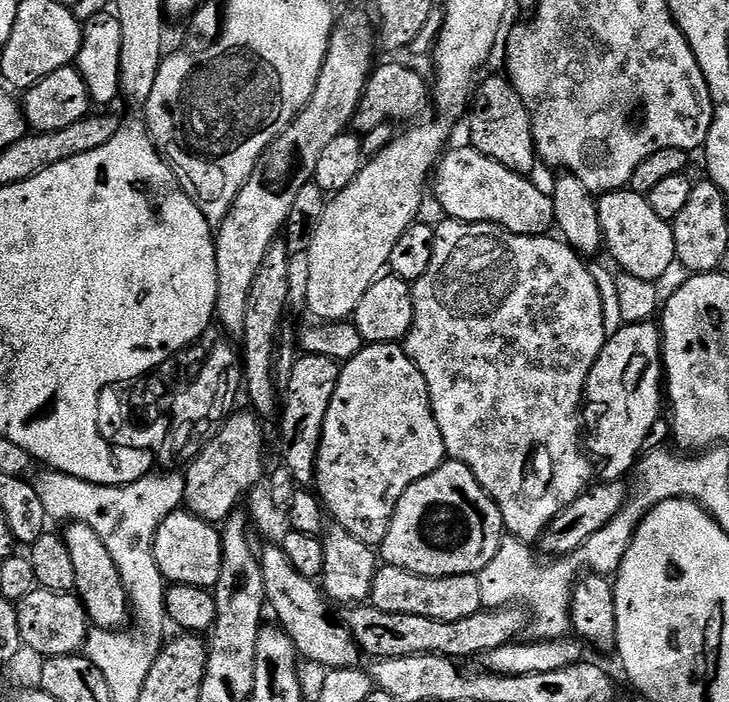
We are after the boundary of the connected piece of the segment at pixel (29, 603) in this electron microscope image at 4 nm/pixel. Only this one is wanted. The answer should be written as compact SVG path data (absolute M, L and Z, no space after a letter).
M37 586L16 604L18 634L25 649L37 652L40 658L74 656L88 640L90 621L79 596L67 592L51 592Z

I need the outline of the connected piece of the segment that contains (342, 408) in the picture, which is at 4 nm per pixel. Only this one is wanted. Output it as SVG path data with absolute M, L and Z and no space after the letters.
M399 343L394 344L365 344L364 349L354 358L343 361L338 378L338 386L334 390L334 398L330 398L330 410L326 410L326 422L322 426L322 438L320 439L320 449L316 459L316 479L314 481L315 491L318 499L326 509L327 515L332 516L339 527L345 528L354 538L358 538L369 546L378 546L386 538L386 530L390 530L390 522L394 518L394 510L406 494L406 490L414 482L429 476L434 470L438 470L446 459L444 443L442 442L442 430L438 430L438 422L432 413L432 403L430 394L426 386L426 378L422 378L422 370L408 357Z

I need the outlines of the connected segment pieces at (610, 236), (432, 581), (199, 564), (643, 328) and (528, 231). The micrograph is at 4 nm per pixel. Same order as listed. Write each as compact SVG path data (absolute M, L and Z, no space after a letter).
M631 190L606 192L599 197L600 221L604 231L606 252L609 252L623 271L636 278L660 282L677 263L674 234L669 221L663 220L651 208L647 195Z
M389 564L377 567L370 604L386 614L414 614L438 622L458 622L484 608L479 575L419 576Z
M187 510L171 512L158 526L154 538L154 558L158 562L158 570L164 576L169 585L185 584L186 586L198 586L209 590L215 589L218 582L218 574L222 570L222 546L220 545L221 533L211 524L199 520Z
M647 322L640 324L624 324L622 328L618 330L617 333L609 335L608 339L604 341L604 348L598 354L598 358L594 362L594 366L590 370L588 375L588 386L586 389L586 403L582 408L582 424L586 429L586 448L589 453L597 461L605 460L605 464L599 465L598 472L600 472L605 481L619 480L621 478L627 477L635 469L636 461L640 459L642 453L645 451L646 445L644 443L648 440L648 435L652 432L652 427L660 420L660 407L665 407L666 404L666 388L665 388L665 378L664 378L664 358L662 355L662 333L655 323Z
M465 146L445 151L436 165L434 192L443 215L450 220L461 220L464 224L499 224L508 232L519 236L543 236L553 231L554 202L526 176L486 158L477 148Z

